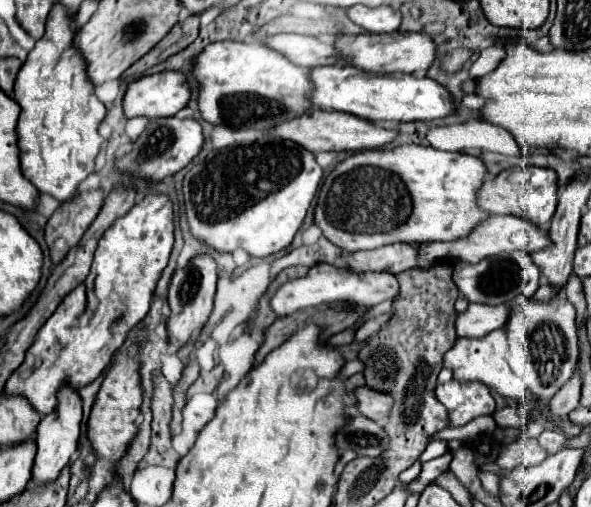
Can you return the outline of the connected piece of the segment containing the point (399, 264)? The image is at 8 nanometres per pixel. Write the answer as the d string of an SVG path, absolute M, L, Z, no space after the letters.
M388 244L376 250L346 254L346 266L354 272L390 272L398 274L416 268L420 260L420 248L416 244Z

